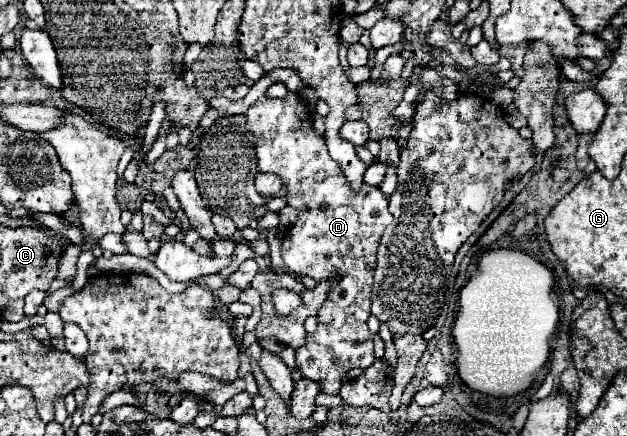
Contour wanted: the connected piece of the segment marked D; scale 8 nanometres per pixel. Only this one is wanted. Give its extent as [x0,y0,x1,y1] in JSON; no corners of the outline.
[248,93,392,393]

